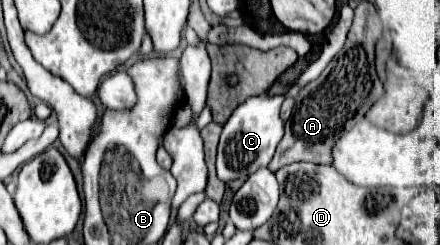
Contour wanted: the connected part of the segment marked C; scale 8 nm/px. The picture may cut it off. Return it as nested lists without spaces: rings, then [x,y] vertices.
[[[253,96],[239,104],[229,120],[223,126],[219,150],[217,150],[217,176],[223,182],[247,178],[257,168],[267,166],[273,158],[273,152],[283,138],[283,120],[279,118],[279,106],[283,96]]]

